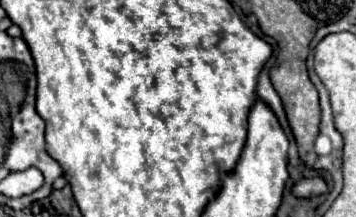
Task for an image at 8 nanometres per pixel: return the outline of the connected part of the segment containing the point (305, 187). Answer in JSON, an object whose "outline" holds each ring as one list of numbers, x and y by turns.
{"outline":[[302,177,298,183,294,183,292,187,292,195,306,199,306,197,320,197,328,191,328,183,324,177]]}

